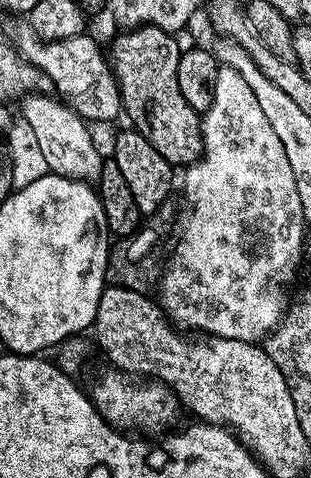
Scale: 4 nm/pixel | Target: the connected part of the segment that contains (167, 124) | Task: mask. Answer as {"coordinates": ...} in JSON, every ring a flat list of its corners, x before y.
{"coordinates":[[138,26,120,35,112,42,110,63,116,82,120,87,122,107,125,117,128,116,133,129,146,136,150,144,161,153,162,158,175,167,192,165,204,151,202,118,199,111,187,103,178,85,178,60,182,46,175,42,173,35,160,26]]}

